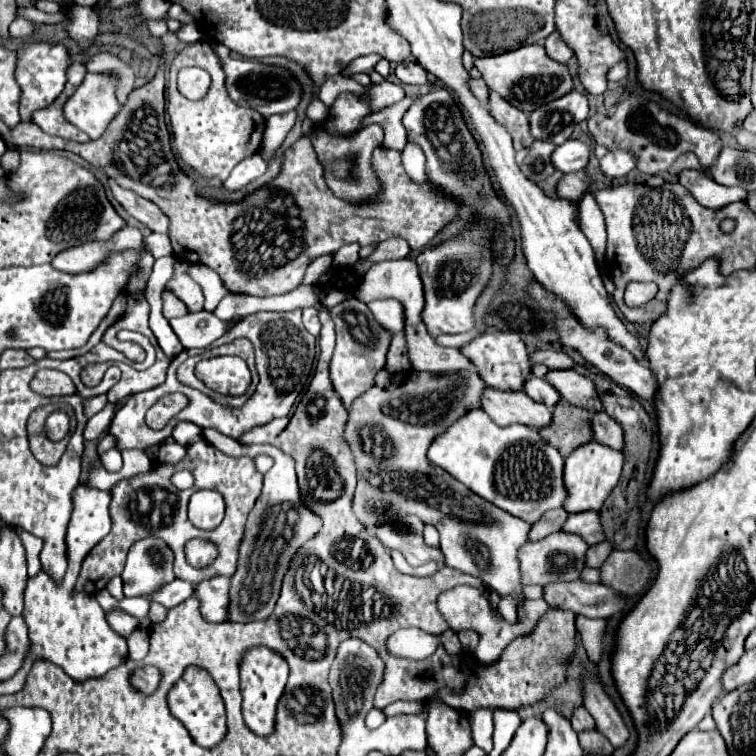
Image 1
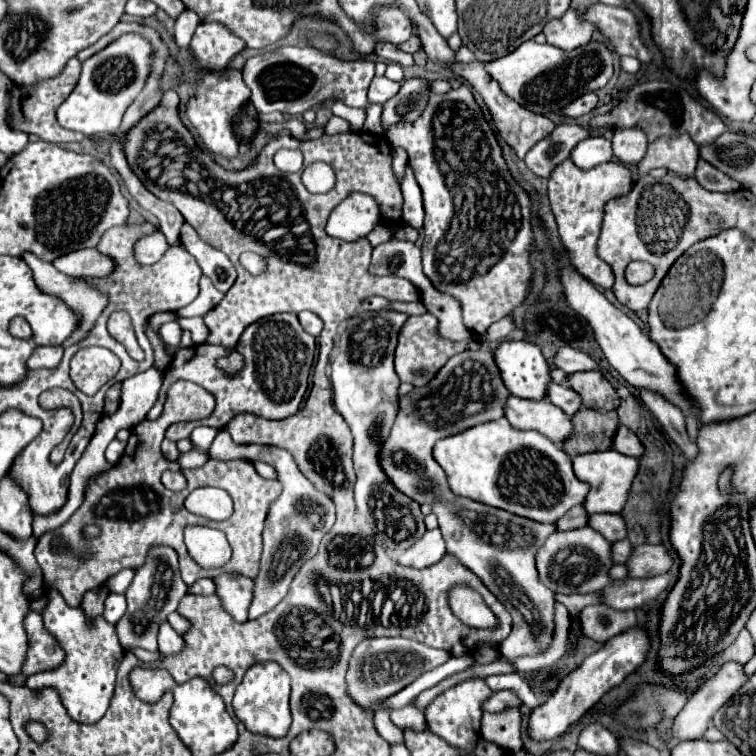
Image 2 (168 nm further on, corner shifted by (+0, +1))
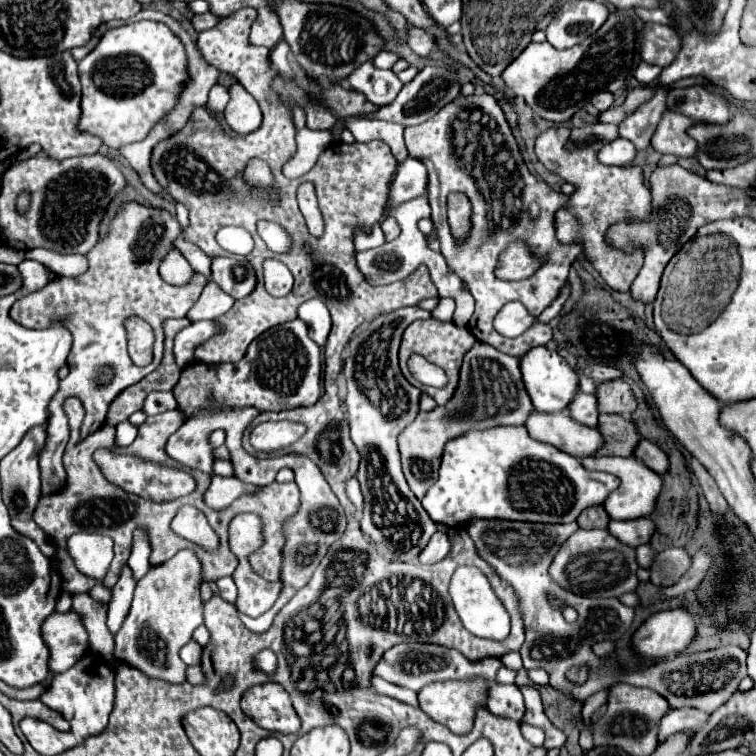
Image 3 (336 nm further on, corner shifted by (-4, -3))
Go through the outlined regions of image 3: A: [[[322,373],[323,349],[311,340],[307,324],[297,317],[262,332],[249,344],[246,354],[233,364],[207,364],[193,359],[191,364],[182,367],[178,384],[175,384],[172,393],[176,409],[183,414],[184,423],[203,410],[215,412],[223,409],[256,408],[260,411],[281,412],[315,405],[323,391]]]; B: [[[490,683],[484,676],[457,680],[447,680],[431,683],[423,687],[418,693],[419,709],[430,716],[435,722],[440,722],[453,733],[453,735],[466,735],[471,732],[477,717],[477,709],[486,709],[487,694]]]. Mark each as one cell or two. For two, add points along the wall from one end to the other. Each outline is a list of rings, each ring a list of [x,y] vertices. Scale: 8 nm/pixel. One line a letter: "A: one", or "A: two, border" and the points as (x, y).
A: one
B: one

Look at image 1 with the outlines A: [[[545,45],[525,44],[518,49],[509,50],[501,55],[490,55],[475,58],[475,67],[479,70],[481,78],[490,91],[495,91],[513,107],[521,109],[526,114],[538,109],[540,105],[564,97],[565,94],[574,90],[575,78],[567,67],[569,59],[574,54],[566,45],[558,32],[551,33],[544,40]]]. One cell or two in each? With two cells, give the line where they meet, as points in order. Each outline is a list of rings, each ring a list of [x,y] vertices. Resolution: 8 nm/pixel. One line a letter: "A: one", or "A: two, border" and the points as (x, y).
A: two, border (544, 46), (546, 54), (552, 60), (565, 64)

